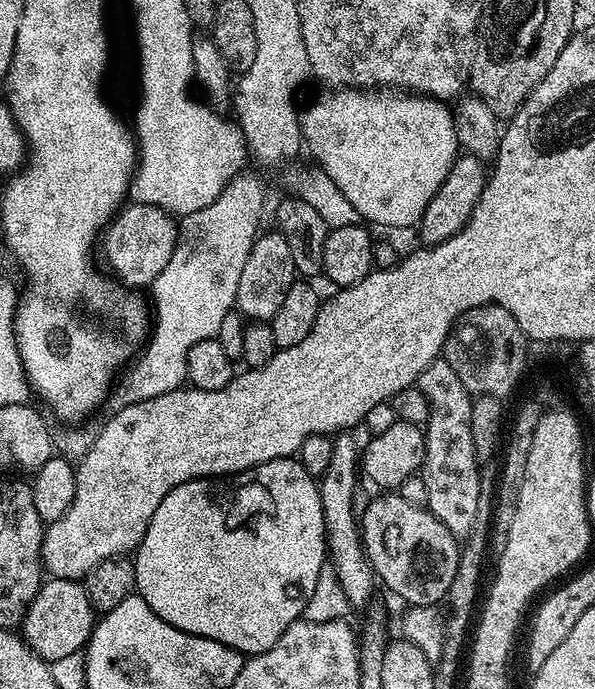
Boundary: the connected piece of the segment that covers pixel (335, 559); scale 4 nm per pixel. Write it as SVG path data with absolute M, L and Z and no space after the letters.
M340 434L333 439L334 454L330 466L319 477L322 514L324 515L324 538L326 556L330 567L336 572L338 582L349 605L360 608L372 600L372 591L378 588L378 577L372 571L372 563L364 553L364 541L360 539L358 504L356 508L356 472L358 476L358 449L351 435Z

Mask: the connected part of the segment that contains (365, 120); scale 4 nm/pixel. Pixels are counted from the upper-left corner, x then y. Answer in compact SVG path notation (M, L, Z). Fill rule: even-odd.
M337 88L335 90L324 90L324 93L308 109L303 109L300 112L300 135L306 152L309 152L316 159L313 161L323 172L330 174L330 180L334 182L334 186L338 186L338 190L342 190L342 194L346 194L350 206L354 206L354 210L358 210L361 221L367 222L369 225L377 224L380 228L408 228L411 224L412 227L419 225L430 198L434 198L438 186L442 186L446 174L450 174L450 166L456 161L458 145L456 143L456 123L452 113L453 109L445 101L433 100L431 96L421 96L407 90Z

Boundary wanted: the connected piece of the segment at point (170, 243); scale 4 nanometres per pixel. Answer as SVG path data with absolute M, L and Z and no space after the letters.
M139 202L130 204L121 207L113 216L112 223L104 229L102 248L104 244L104 260L112 267L111 275L116 280L129 289L144 290L156 281L158 274L162 274L166 262L170 262L170 254L174 254L176 245L178 224L172 213L164 212L158 206Z

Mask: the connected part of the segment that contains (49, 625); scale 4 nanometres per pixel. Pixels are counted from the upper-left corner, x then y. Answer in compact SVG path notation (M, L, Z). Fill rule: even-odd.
M48 578L43 581L36 597L30 602L22 625L22 639L43 660L49 662L81 651L92 637L94 609L92 600L79 580L58 580Z

